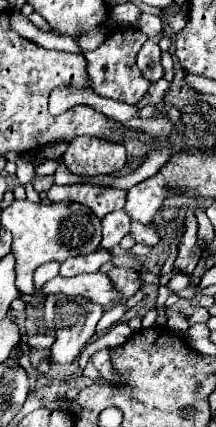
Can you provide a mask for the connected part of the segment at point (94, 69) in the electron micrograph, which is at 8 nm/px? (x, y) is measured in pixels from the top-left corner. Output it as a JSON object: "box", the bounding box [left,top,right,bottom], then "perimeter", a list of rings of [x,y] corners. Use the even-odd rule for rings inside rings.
{"box":[85,27,151,105],"perimeter":[[[121,27],[113,35],[109,35],[101,47],[85,53],[87,73],[89,73],[89,79],[93,83],[93,91],[97,95],[109,97],[113,101],[121,101],[127,105],[137,105],[145,97],[151,83],[139,75],[139,69],[135,65],[137,51],[141,49],[141,45],[145,41],[147,41],[147,37],[139,29],[123,29]]]}

